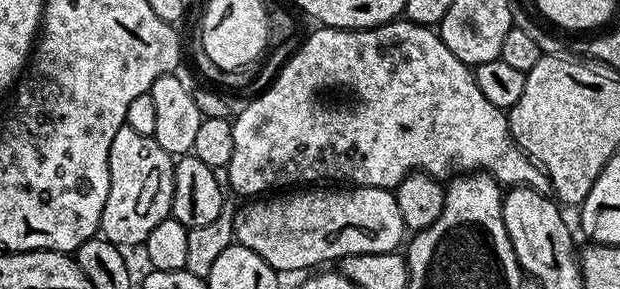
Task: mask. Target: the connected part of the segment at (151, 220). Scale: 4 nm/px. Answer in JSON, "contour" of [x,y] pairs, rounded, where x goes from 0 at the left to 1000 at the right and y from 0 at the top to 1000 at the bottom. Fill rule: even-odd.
{"contour":[[[198,436],[187,450],[174,533],[174,685],[158,772],[163,827],[189,844],[198,865],[234,848],[239,810],[276,744],[281,668],[282,543],[273,540],[247,471],[234,471]]]}

